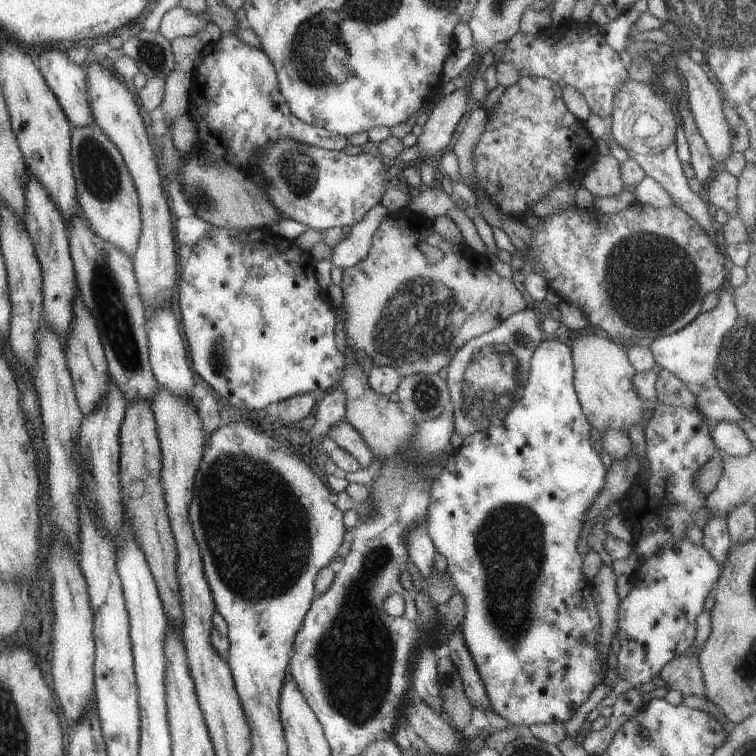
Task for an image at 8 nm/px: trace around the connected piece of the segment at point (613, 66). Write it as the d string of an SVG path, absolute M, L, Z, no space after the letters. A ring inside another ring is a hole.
M567 22L566 26L560 25L556 29L546 29L538 36L518 31L513 37L507 40L506 52L501 56L500 62L509 62L522 77L544 77L555 82L558 86L574 86L585 98L591 112L609 121L613 113L613 98L616 91L623 86L629 78L627 66L622 63L618 54L602 38L595 28L587 26L574 26L574 22Z

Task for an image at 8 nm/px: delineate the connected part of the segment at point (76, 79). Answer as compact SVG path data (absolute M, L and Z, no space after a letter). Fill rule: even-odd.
M47 49L35 59L46 84L67 114L72 128L95 122L88 96L85 66L75 64L61 49Z

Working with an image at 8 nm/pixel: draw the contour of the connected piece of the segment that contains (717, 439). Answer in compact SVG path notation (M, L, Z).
M719 422L713 428L710 436L717 450L724 451L730 456L741 457L755 448L745 430L735 422Z

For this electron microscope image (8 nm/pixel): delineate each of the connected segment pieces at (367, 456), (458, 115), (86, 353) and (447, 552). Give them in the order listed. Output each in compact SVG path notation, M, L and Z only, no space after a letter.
M342 420L330 428L325 428L329 437L358 459L361 467L367 467L376 459L374 453L367 447L362 435L346 420Z
M455 89L452 93L442 95L435 107L429 112L429 118L418 137L417 146L420 158L440 156L452 140L452 134L462 120L464 112L469 109L468 96L470 91Z
M79 290L73 302L73 317L67 332L67 339L64 342L64 350L68 370L74 383L75 395L85 417L99 405L101 398L105 395L110 374L101 334L98 332L92 313L83 303Z
M544 340L531 356L531 367L526 386L521 397L515 402L510 412L500 424L476 431L467 436L460 448L454 450L448 458L439 477L431 484L429 505L427 508L427 531L432 537L434 546L447 562L447 572L454 582L456 592L465 600L465 617L460 624L467 649L477 666L491 708L506 718L511 725L551 725L567 723L586 700L597 684L602 684L610 672L608 665L603 667L601 654L597 649L600 617L596 601L592 594L592 583L586 578L582 565L583 557L576 549L582 539L584 513L588 510L595 494L604 486L607 468L602 463L598 452L590 443L591 424L583 413L579 391L573 383L573 352L566 344L558 340Z

